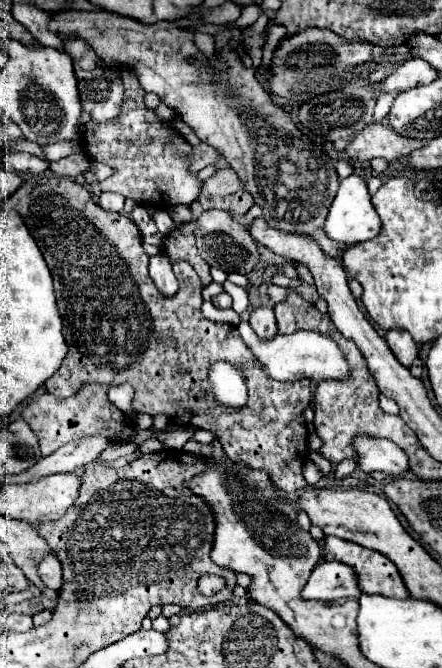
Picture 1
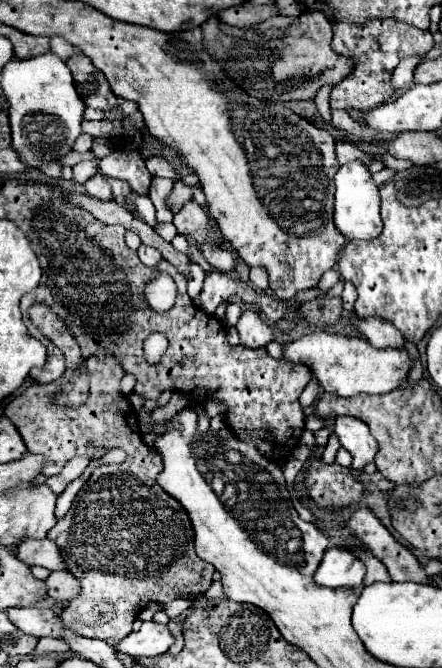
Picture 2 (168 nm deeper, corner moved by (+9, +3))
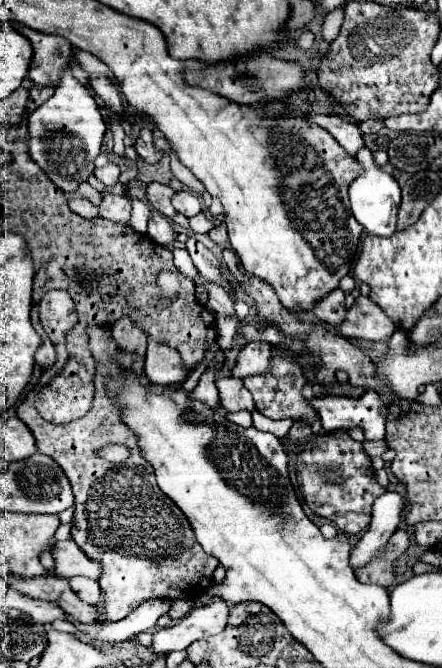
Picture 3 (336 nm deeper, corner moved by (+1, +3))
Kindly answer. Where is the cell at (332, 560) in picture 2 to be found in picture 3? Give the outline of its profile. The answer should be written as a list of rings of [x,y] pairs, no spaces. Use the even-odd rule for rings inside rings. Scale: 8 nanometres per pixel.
[[[386,491],[374,501],[372,523],[350,553],[350,565],[354,569],[364,567],[372,557],[378,555],[378,551],[386,545],[390,535],[398,529],[406,505],[406,497],[396,491]]]

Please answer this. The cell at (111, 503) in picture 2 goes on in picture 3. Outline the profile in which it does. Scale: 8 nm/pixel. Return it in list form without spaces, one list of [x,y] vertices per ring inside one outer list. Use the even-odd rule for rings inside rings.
[[[48,291],[40,301],[40,323],[55,345],[56,365],[48,367],[50,371],[42,373],[38,385],[20,403],[18,417],[34,433],[38,451],[50,455],[70,479],[76,497],[72,539],[90,559],[100,561],[104,567],[104,573],[98,579],[104,595],[104,621],[124,619],[138,603],[146,599],[198,599],[212,585],[212,573],[218,567],[218,559],[204,553],[184,513],[174,505],[170,497],[160,491],[152,467],[140,457],[136,435],[120,421],[120,411],[108,399],[106,383],[110,377],[116,377],[120,373],[112,361],[114,343],[106,339],[108,333],[104,329],[86,327],[86,333],[90,337],[90,353],[96,361],[96,393],[92,409],[88,415],[76,421],[54,425],[38,415],[34,397],[40,387],[50,381],[56,369],[62,369],[66,363],[68,355],[64,337],[66,331],[78,323],[72,297],[68,297],[64,291]],[[108,443],[126,445],[130,449],[130,457],[124,463],[110,463],[96,457],[96,451]]]

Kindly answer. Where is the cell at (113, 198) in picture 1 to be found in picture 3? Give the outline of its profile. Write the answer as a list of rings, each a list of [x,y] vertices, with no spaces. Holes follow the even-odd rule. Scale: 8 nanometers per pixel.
[[[108,163],[106,167],[98,167],[96,169],[96,179],[100,179],[104,185],[112,187],[118,183],[118,177],[120,177],[120,167],[116,163]]]

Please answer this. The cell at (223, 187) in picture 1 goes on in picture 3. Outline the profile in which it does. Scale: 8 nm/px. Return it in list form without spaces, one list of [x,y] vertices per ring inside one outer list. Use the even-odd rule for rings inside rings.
[[[150,183],[146,187],[146,201],[150,201],[154,209],[174,209],[170,203],[172,195],[174,195],[174,189],[160,183]]]

